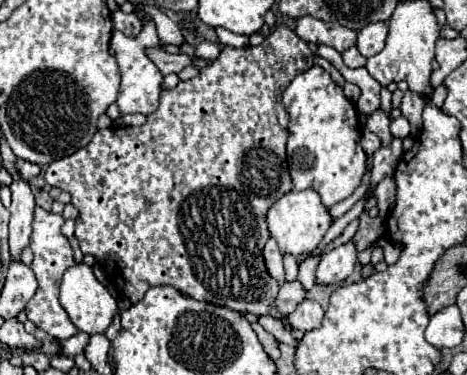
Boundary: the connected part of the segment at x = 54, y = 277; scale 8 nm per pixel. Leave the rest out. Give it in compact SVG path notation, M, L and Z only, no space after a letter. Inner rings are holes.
M36 207L36 219L32 223L34 231L32 231L32 237L30 237L30 249L34 251L34 259L30 263L30 269L34 271L36 279L38 279L38 291L34 293L34 297L24 307L28 319L38 329L42 329L44 333L48 333L50 337L56 337L56 339L68 339L68 337L78 333L78 329L72 325L68 313L62 309L62 305L58 301L60 279L62 279L64 271L74 265L72 247L70 247L70 241L62 235L62 225L64 225L62 215L54 215L52 211Z

